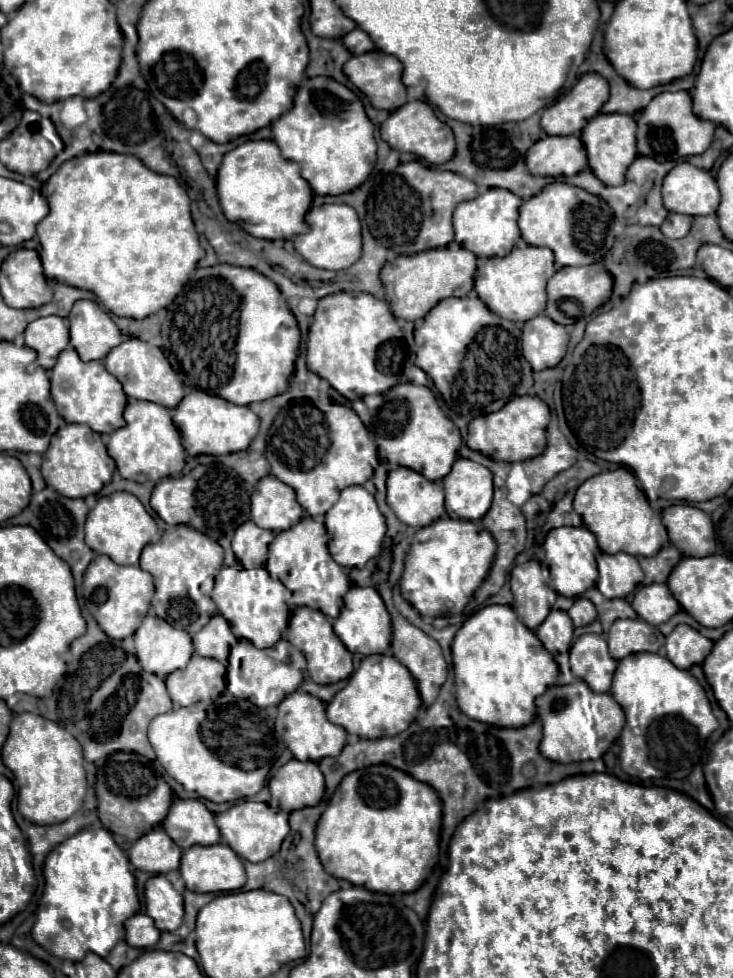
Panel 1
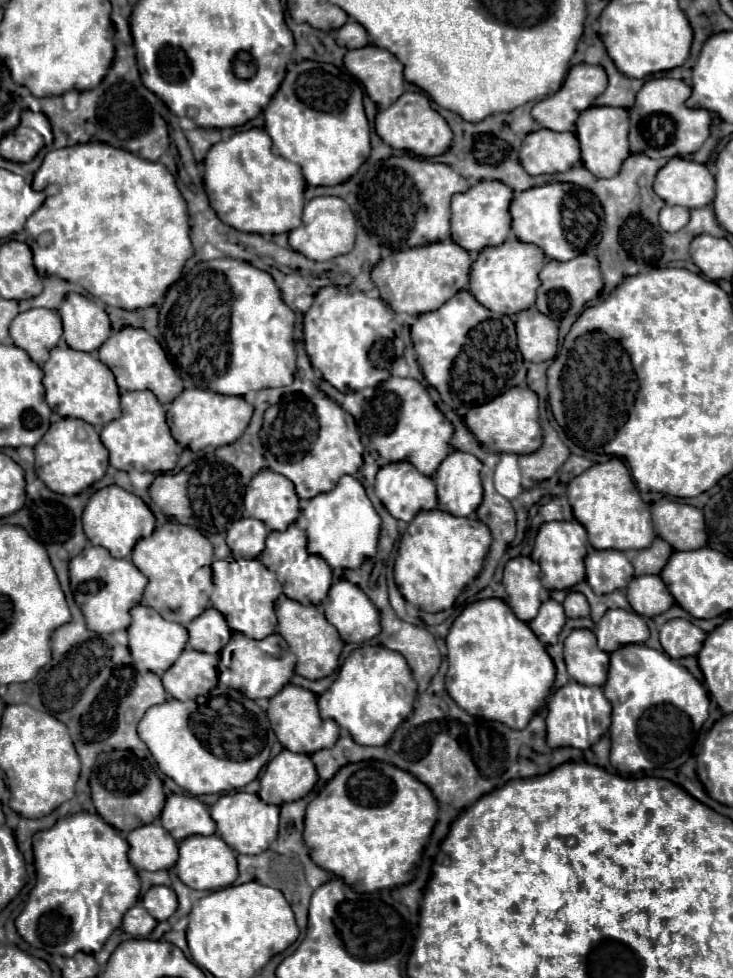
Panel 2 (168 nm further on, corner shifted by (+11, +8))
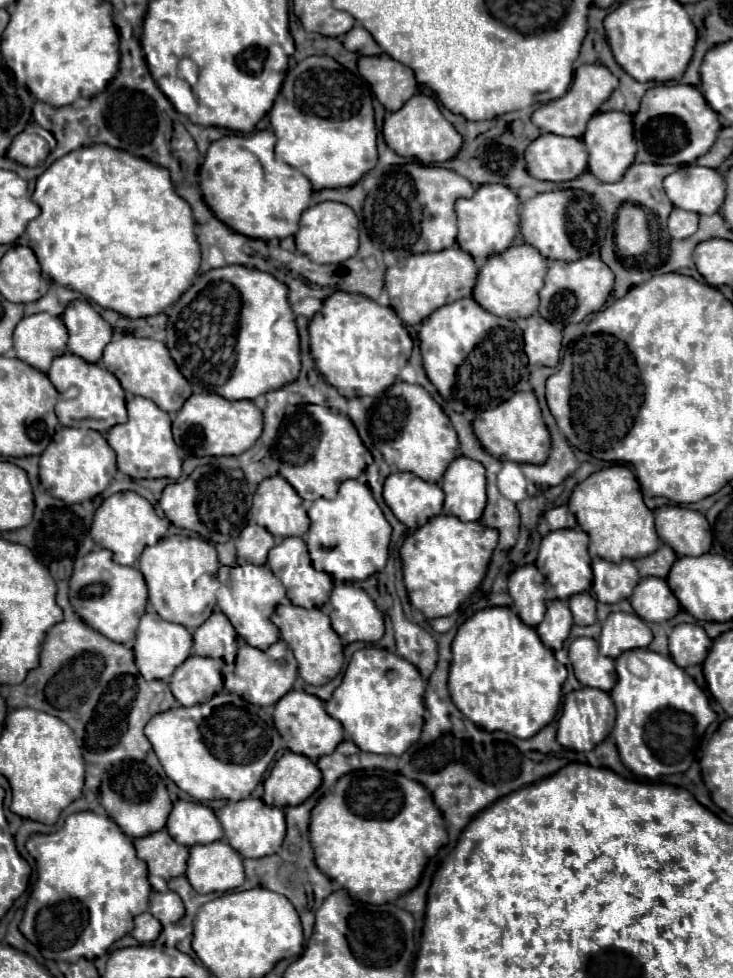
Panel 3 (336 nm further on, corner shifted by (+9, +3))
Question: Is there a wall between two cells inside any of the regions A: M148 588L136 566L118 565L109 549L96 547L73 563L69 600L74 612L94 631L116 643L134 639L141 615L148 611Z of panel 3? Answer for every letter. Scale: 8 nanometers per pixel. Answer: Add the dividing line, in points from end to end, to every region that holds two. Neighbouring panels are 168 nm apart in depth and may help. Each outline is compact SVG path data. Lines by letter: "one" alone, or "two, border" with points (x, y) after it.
A: one

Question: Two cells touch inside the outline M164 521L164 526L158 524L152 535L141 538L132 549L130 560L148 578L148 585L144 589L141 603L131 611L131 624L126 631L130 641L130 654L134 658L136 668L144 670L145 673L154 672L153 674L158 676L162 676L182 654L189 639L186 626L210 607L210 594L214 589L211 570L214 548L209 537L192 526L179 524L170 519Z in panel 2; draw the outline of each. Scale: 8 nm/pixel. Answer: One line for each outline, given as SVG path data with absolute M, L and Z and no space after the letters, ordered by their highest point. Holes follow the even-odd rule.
M170 519L164 521L164 526L158 524L152 535L136 543L130 560L148 578L142 605L158 611L162 618L186 627L210 607L210 594L214 589L211 570L214 548L209 537L192 526Z
M142 603L137 604L131 611L131 624L126 634L130 641L130 654L134 658L136 668L144 670L145 673L154 672L153 674L158 676L162 676L170 666L176 663L189 639L186 627L162 618L158 611L149 606L143 606Z

